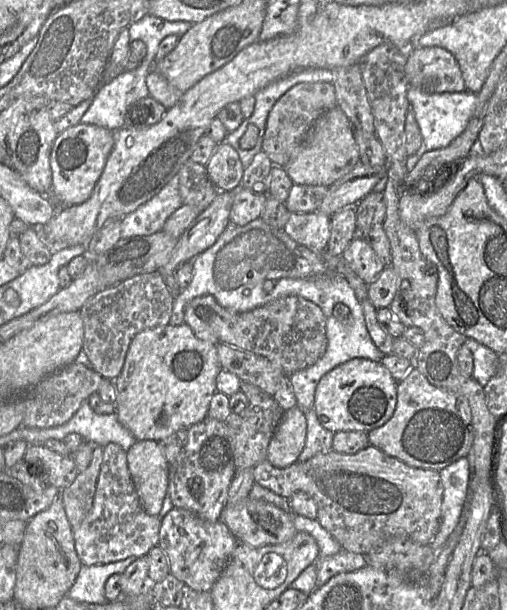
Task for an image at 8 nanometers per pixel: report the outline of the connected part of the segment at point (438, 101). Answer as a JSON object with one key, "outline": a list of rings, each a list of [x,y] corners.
{"outline":[[[409,87],[407,99],[415,114],[423,143],[431,151],[447,147],[464,132],[475,110],[477,94],[469,91],[428,94]]]}

